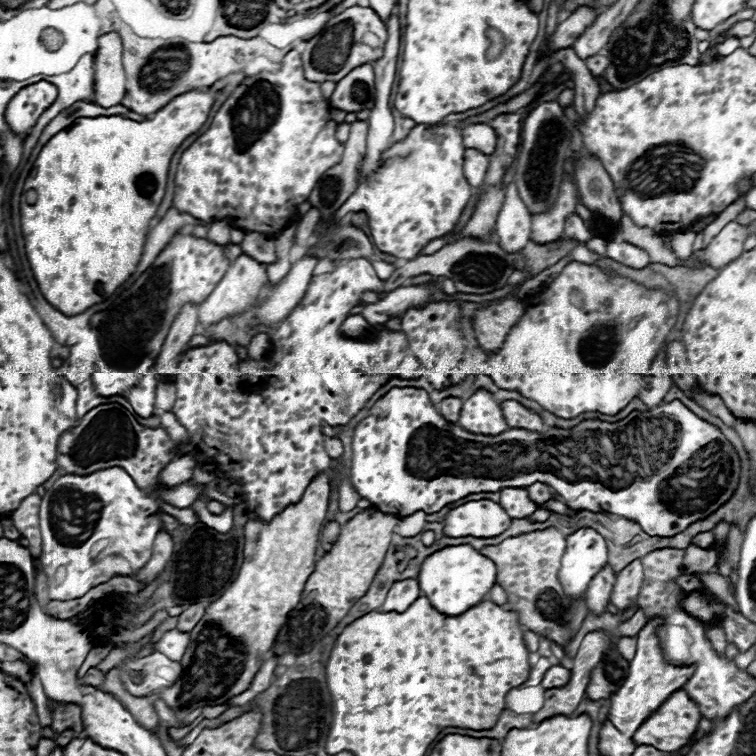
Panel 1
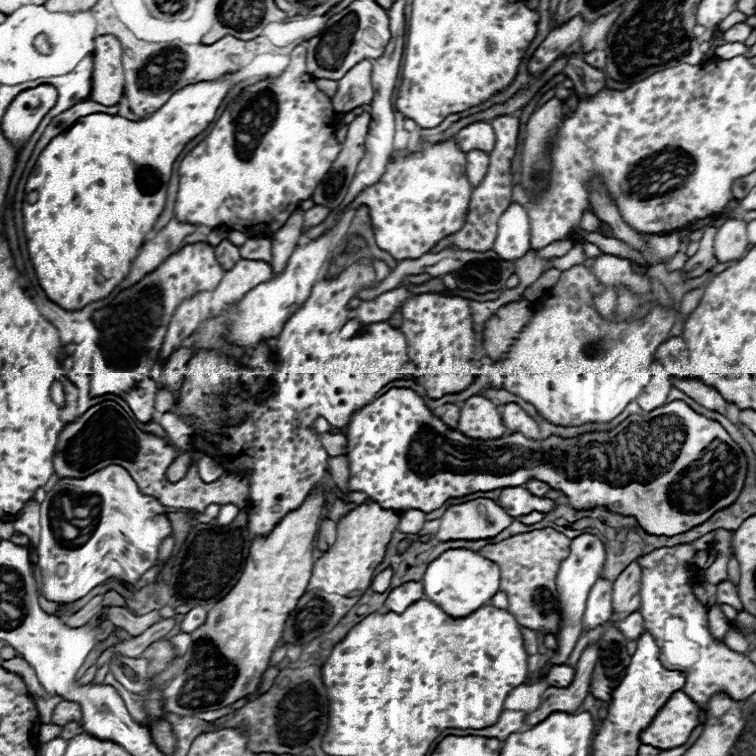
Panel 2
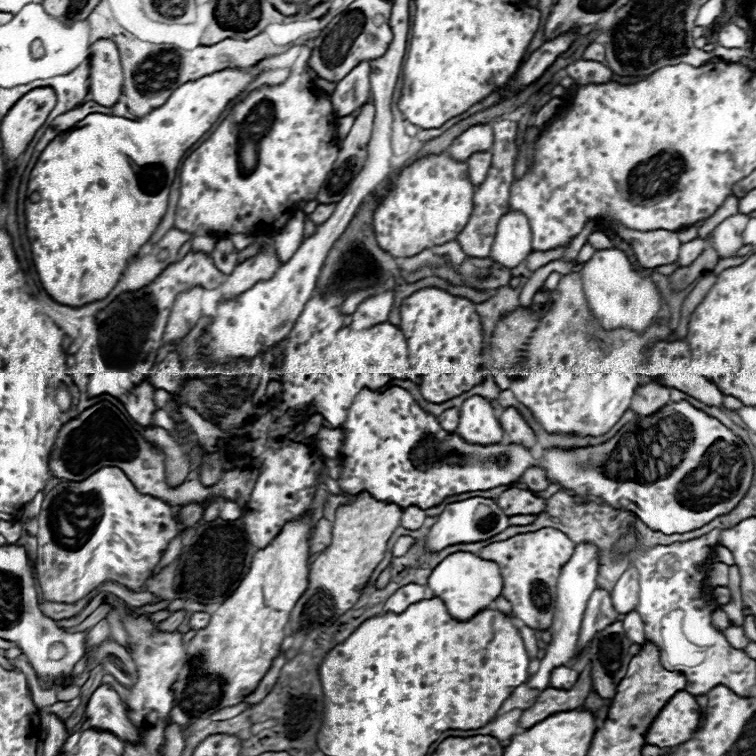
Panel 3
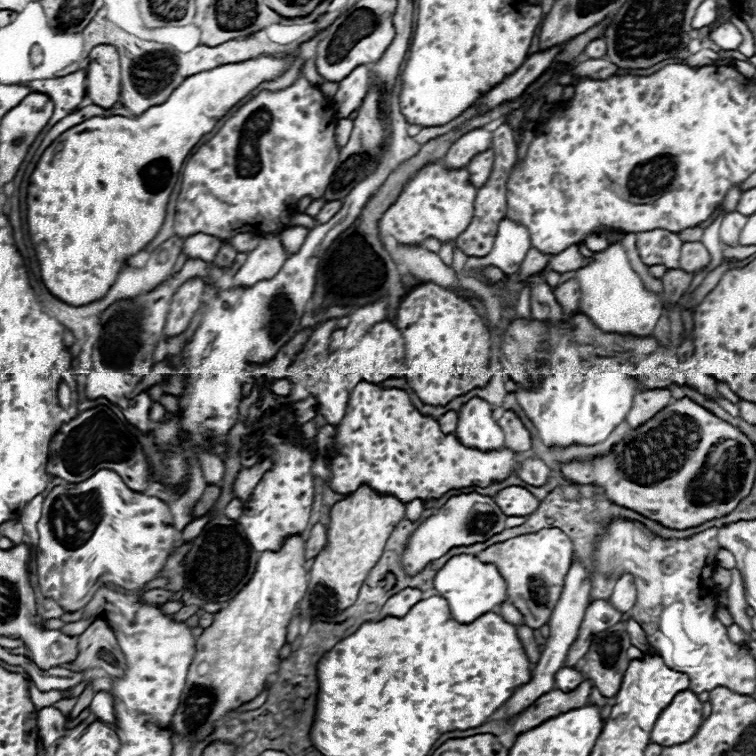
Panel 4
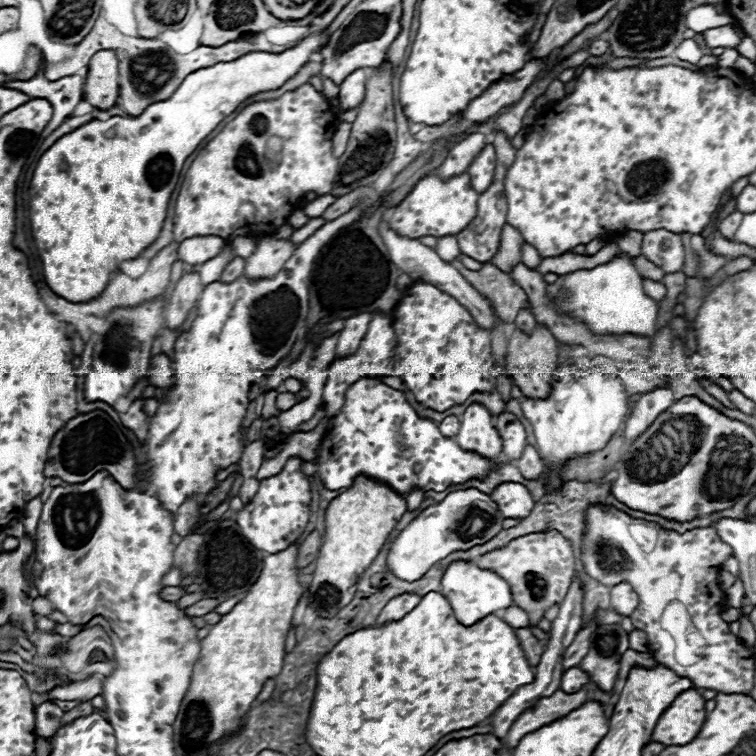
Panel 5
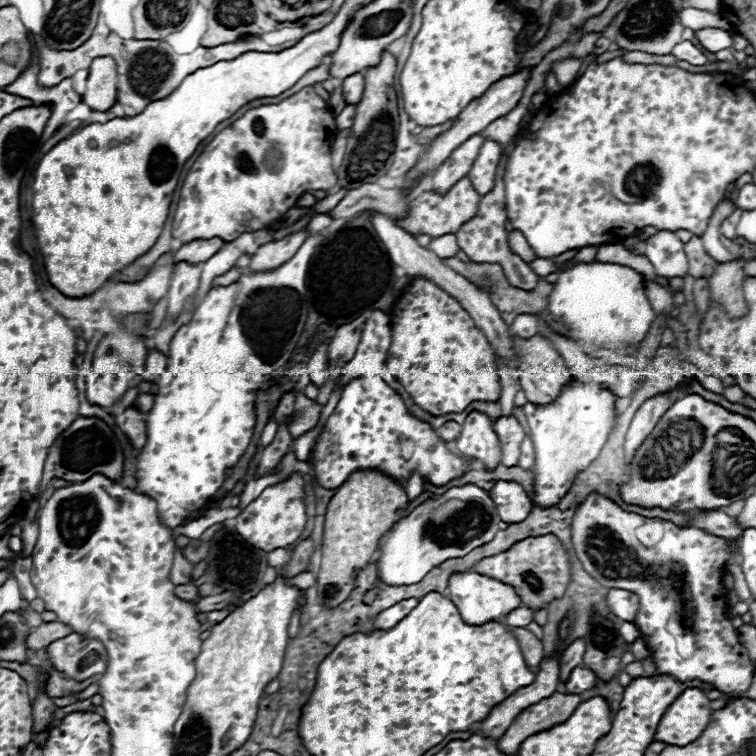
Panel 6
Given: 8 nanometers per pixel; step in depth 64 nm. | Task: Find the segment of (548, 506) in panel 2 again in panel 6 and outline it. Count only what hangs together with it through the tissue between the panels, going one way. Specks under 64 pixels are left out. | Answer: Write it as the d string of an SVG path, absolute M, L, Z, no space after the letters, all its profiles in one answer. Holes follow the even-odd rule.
M496 482L494 488L488 492L492 496L492 502L496 504L498 516L506 524L518 524L520 520L526 520L532 512L532 502L528 494L522 490L516 482Z

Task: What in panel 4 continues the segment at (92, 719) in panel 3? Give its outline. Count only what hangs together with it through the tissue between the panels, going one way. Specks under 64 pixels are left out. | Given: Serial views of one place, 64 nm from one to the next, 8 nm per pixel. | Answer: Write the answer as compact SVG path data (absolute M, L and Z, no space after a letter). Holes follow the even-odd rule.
M108 691L96 692L89 708L93 720L104 720L106 724L114 726L114 708L110 706L112 706L112 695Z

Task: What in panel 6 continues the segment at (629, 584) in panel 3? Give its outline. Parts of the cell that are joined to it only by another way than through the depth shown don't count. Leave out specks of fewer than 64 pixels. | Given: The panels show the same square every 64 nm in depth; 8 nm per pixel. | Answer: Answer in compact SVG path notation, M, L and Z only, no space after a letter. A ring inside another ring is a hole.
M612 588L608 592L608 608L612 610L614 616L618 616L624 622L634 622L636 612L640 608L640 600L634 592Z

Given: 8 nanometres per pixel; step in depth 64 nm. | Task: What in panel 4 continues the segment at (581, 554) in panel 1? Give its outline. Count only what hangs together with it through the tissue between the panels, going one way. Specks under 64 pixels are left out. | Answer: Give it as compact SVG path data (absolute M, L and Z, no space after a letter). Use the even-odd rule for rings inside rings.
M572 562L570 566L570 572L564 580L564 590L562 590L562 596L552 612L552 618L550 618L550 636L544 644L544 650L542 650L542 656L536 664L536 668L532 670L532 680L524 686L520 686L506 702L506 720L510 718L516 718L524 708L528 708L528 704L534 704L544 692L550 692L556 688L554 684L554 676L556 672L564 666L566 662L566 656L568 656L568 650L570 646L574 644L576 636L578 636L578 630L580 630L580 624L584 620L584 612L586 612L586 606L588 606L588 596L590 596L590 576L586 572L586 568L578 562Z

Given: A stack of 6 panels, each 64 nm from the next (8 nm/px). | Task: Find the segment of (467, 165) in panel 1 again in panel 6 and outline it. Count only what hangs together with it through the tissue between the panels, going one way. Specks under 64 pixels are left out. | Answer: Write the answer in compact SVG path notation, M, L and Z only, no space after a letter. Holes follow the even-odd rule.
M486 140L482 144L478 158L474 160L472 170L468 172L468 178L478 194L488 194L494 188L496 170L498 170L502 154L504 154L504 148L498 142Z

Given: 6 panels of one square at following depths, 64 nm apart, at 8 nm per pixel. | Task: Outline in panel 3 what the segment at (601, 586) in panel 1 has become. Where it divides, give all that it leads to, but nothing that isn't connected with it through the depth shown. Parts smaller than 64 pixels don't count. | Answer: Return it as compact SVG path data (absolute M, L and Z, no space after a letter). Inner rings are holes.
M594 590L584 612L582 628L580 628L580 640L576 648L576 656L582 652L582 648L596 636L596 632L608 628L618 620L618 612L614 610L610 602L610 594L604 590Z

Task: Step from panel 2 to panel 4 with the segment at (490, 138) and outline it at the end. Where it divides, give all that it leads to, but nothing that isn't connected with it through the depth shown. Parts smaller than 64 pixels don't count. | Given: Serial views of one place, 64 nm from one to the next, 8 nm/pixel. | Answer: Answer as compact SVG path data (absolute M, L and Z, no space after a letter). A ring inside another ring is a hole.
M476 128L452 144L452 148L448 150L444 158L444 166L446 168L466 168L472 156L476 156L476 152L484 152L484 148L490 148L490 132Z

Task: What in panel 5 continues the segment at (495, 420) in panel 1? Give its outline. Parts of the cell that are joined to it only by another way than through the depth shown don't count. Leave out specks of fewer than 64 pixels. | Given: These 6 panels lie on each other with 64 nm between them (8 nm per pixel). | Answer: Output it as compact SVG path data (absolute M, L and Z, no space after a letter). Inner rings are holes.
M480 404L468 406L460 416L460 432L454 440L466 452L476 452L488 460L500 460L502 438L492 426L492 414Z

